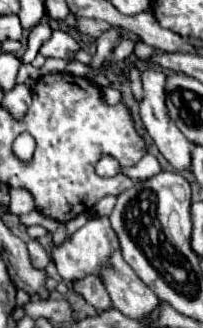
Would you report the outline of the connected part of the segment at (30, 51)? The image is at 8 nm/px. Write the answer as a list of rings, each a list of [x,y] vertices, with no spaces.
[[[47,22],[37,24],[37,26],[29,32],[29,44],[27,44],[27,50],[25,50],[23,58],[21,58],[21,62],[23,62],[23,64],[29,64],[29,62],[37,56],[41,44],[43,44],[45,40],[49,40],[49,38],[51,38],[51,28],[49,28],[49,24],[47,24]]]

